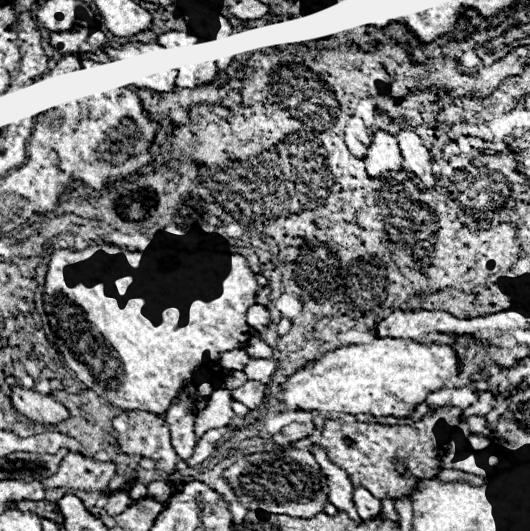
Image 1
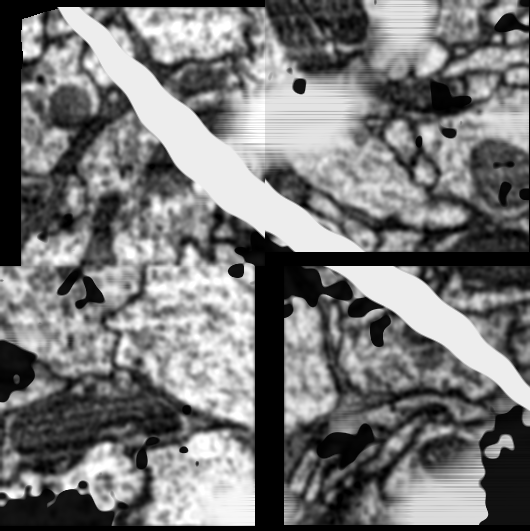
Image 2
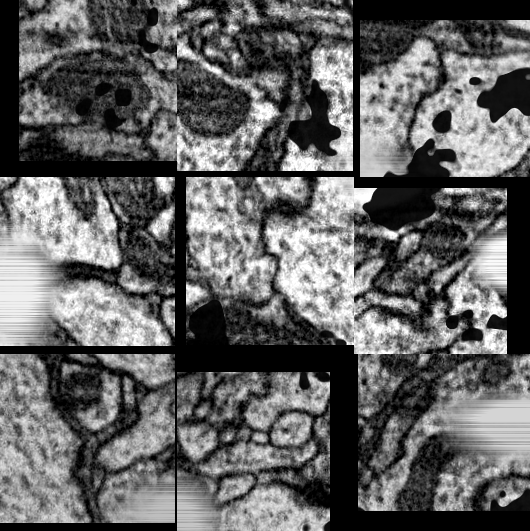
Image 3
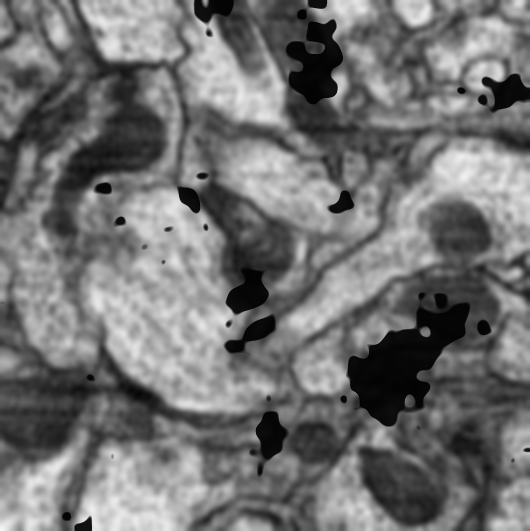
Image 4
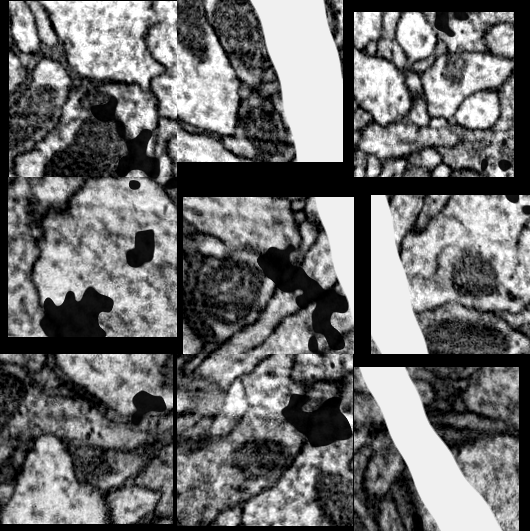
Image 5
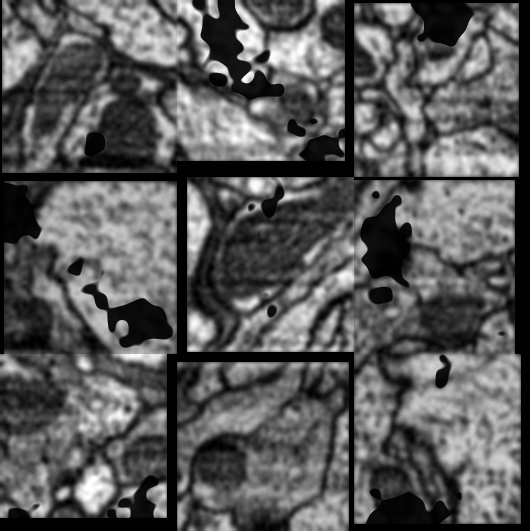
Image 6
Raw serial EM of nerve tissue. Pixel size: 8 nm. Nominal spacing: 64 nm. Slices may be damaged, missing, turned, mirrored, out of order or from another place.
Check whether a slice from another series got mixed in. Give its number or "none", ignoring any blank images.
1

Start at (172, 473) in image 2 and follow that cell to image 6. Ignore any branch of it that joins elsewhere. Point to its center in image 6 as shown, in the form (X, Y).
(96, 490)

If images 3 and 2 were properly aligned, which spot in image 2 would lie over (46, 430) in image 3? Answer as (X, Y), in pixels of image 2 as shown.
(247, 310)

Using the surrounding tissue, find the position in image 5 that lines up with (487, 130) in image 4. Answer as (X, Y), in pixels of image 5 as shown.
(473, 170)

